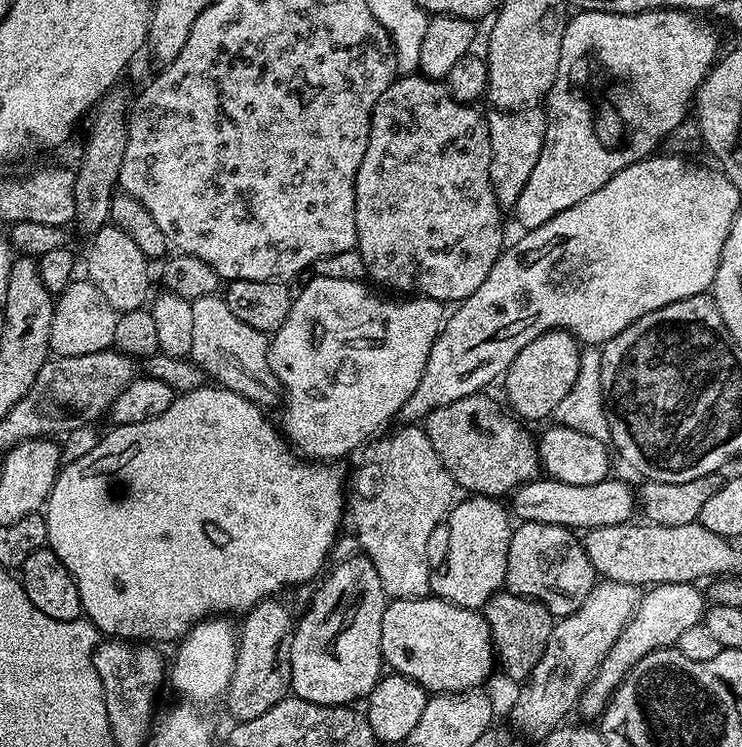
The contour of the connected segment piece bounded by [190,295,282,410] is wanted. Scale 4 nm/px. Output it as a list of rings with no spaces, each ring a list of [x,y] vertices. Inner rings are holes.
[[[219,295],[203,296],[192,301],[194,310],[194,346],[190,359],[197,364],[207,377],[212,376],[221,388],[228,388],[240,396],[259,404],[265,410],[271,410],[282,400],[282,389],[278,378],[272,372],[268,361],[269,337],[254,330],[234,318],[230,306]]]

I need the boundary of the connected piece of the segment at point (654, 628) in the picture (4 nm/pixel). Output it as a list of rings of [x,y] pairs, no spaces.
[[[695,583],[654,584],[641,595],[635,614],[622,630],[622,634],[618,634],[618,642],[610,646],[606,658],[597,666],[592,680],[584,688],[584,693],[580,696],[578,712],[584,716],[599,717],[616,693],[618,685],[623,682],[635,664],[646,658],[646,654],[657,652],[659,648],[673,647],[678,642],[678,638],[682,638],[685,630],[690,630],[690,626],[703,621],[706,596],[701,589],[699,592],[696,588],[699,587]]]

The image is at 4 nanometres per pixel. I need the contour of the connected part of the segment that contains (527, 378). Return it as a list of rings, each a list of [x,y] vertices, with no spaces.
[[[559,330],[544,332],[526,346],[522,346],[522,350],[518,350],[514,362],[510,362],[502,377],[504,396],[509,404],[507,407],[524,422],[544,420],[547,416],[549,419],[555,413],[558,402],[562,402],[562,398],[570,394],[578,378],[581,351],[576,337]]]

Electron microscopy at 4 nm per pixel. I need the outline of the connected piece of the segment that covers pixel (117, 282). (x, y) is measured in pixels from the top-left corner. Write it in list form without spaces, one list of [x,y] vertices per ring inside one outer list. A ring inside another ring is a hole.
[[[105,226],[98,230],[98,234],[91,237],[88,248],[88,272],[87,279],[110,302],[110,306],[118,314],[138,310],[149,303],[148,296],[148,264],[149,257],[138,250],[138,246],[122,230],[114,226]]]

